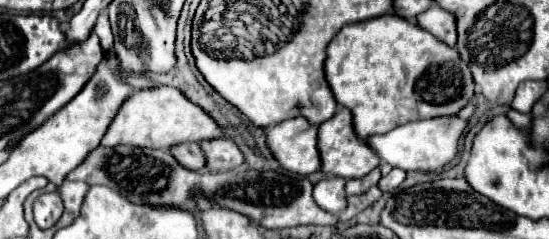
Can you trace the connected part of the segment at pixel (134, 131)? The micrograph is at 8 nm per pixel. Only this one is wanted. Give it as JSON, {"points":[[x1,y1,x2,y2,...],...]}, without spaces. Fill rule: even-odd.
{"points":[[153,86,153,88,133,92,121,104,121,108,115,114,115,118,111,120,101,144,109,146,109,148,117,146,117,144,133,144,133,146,141,146,141,148,169,150,173,144,201,142,201,140,211,140,213,136,221,136,221,128,197,104,187,100,173,86]]}

